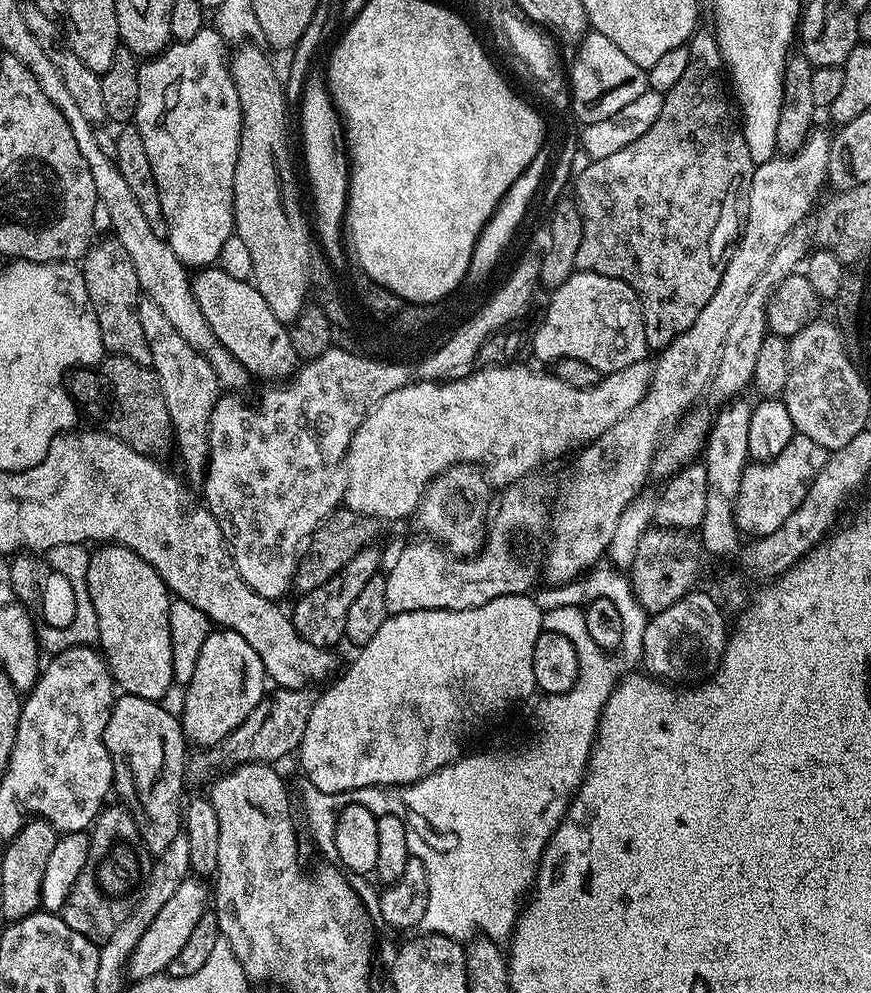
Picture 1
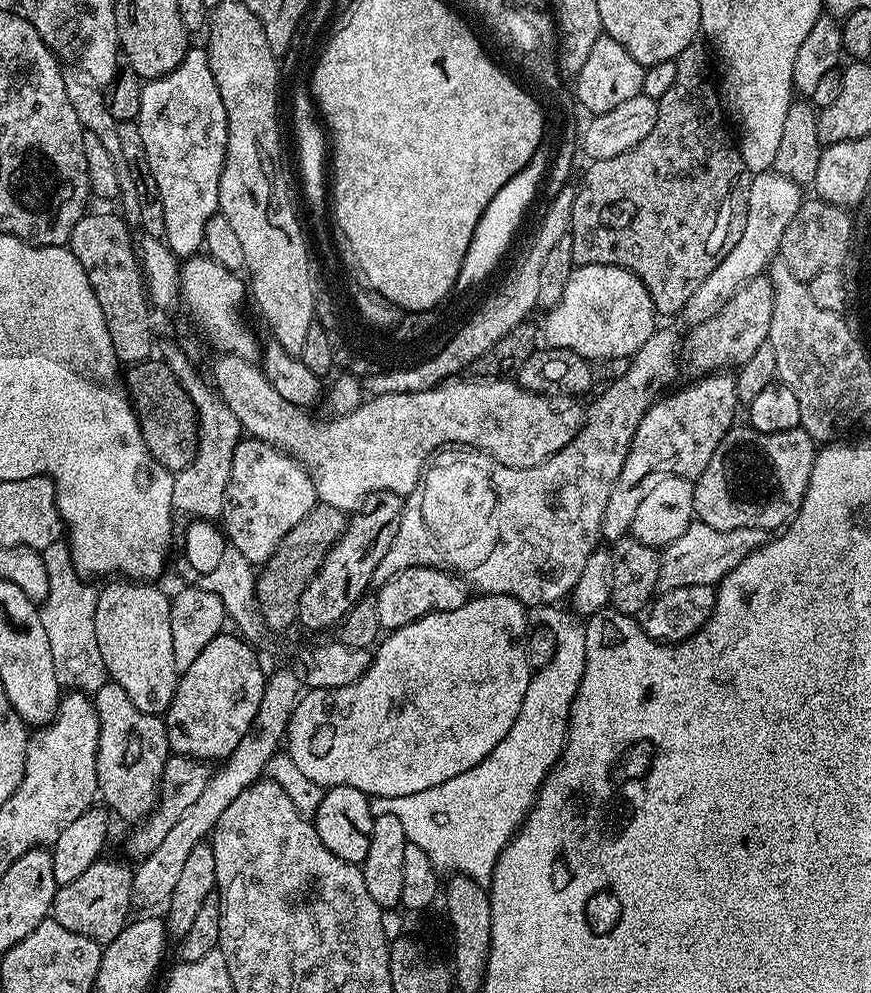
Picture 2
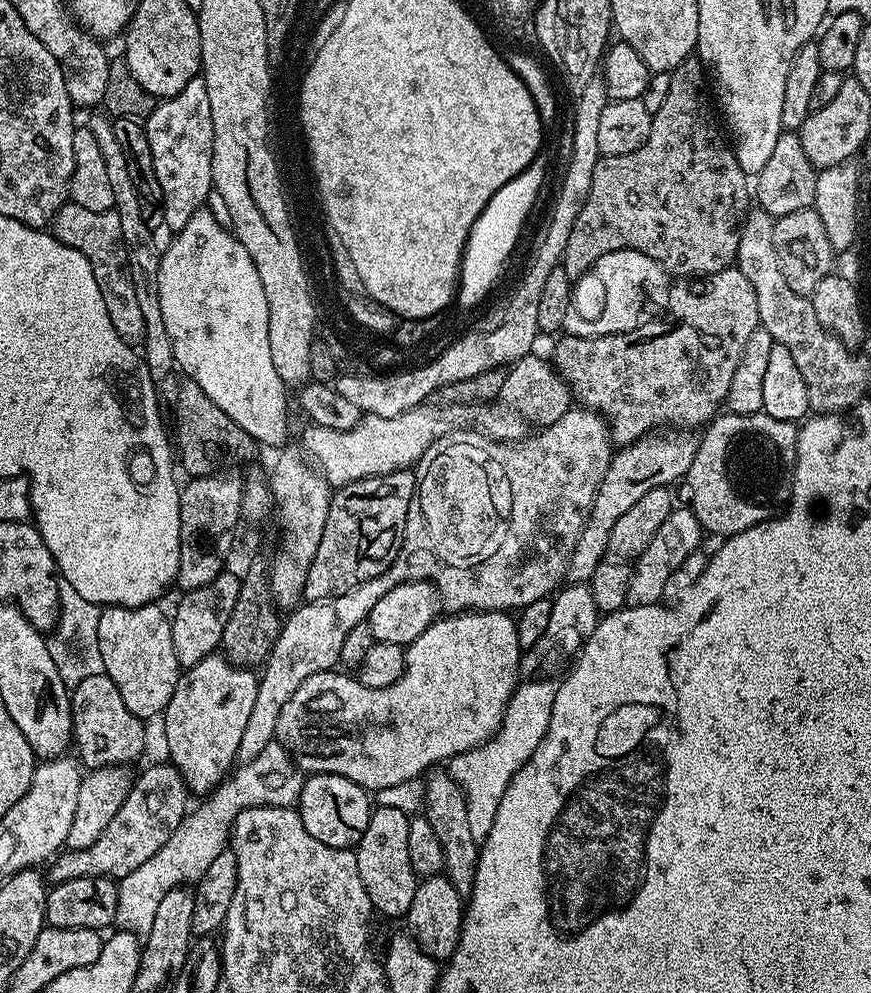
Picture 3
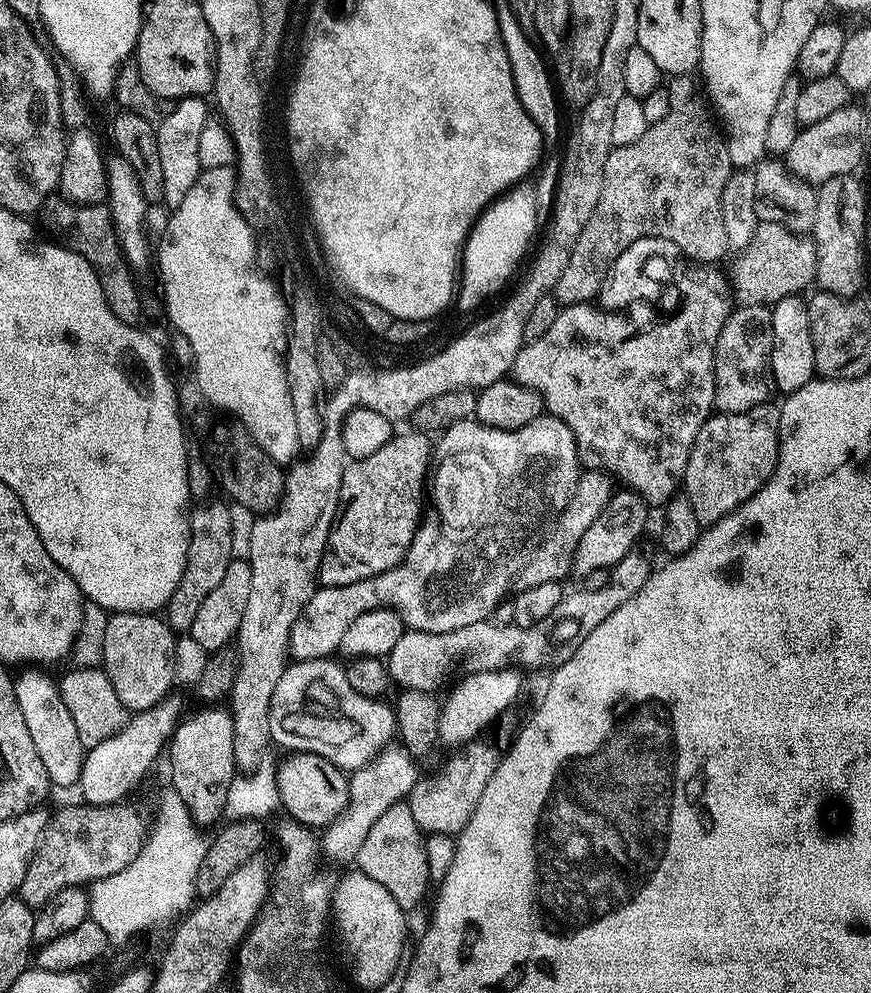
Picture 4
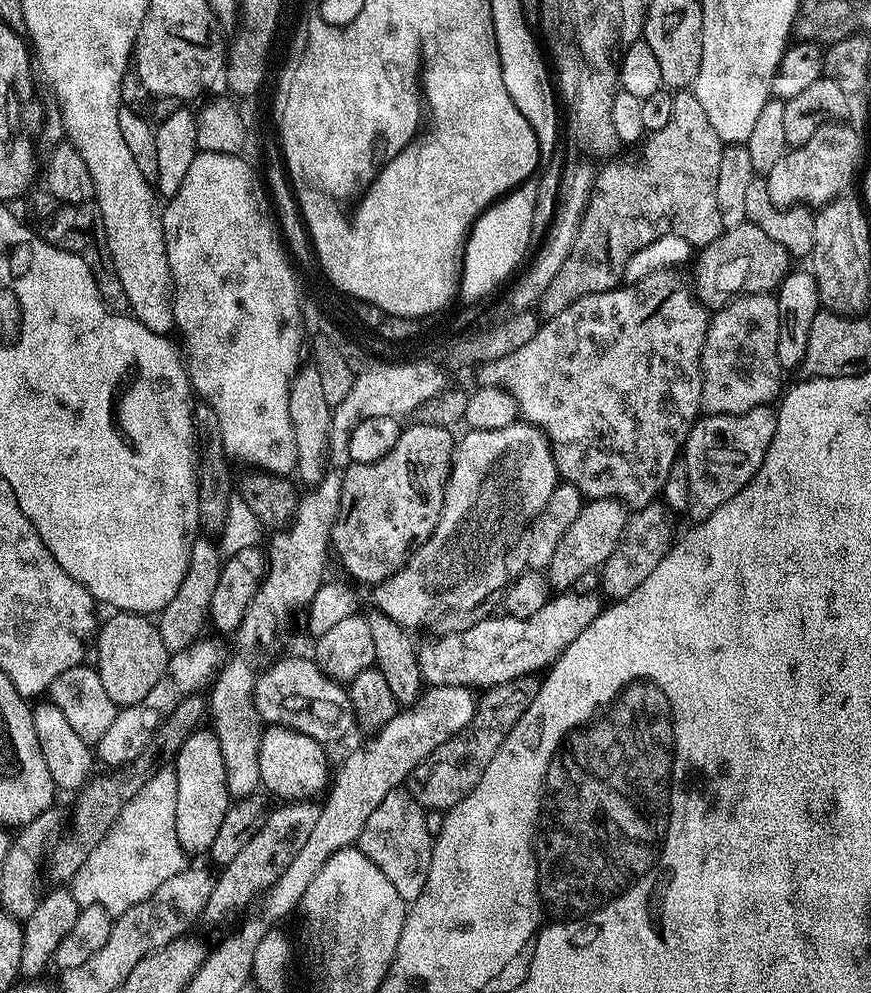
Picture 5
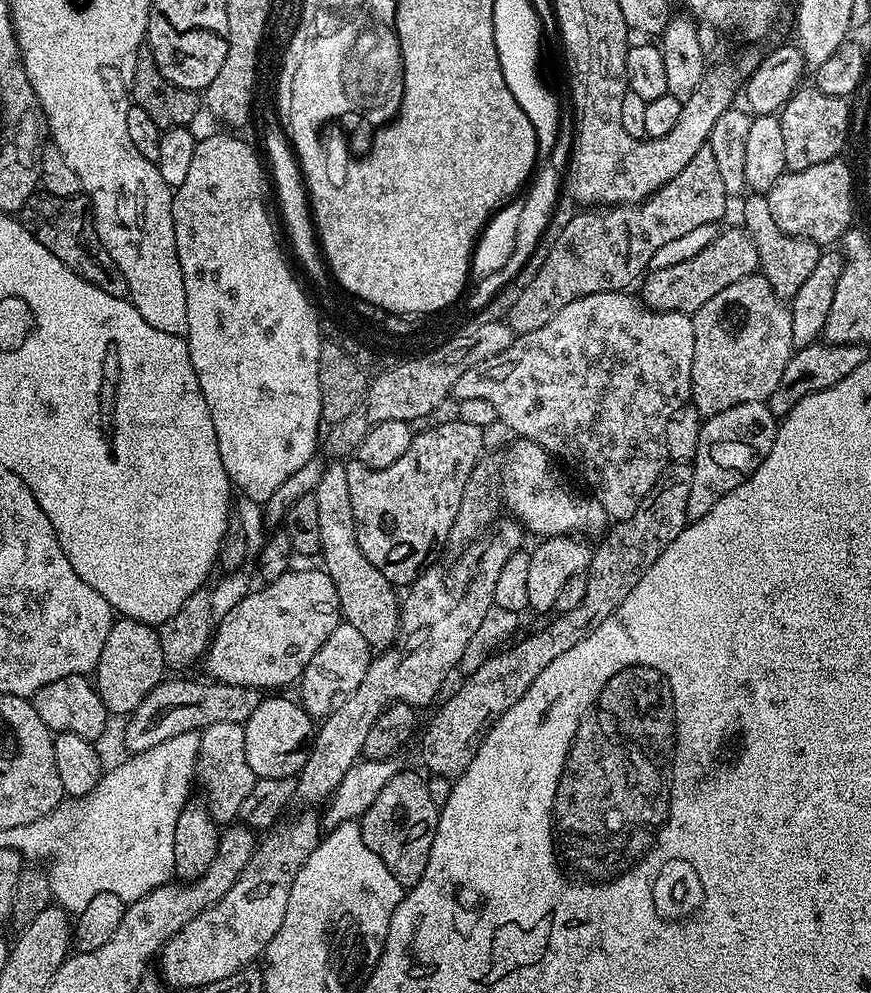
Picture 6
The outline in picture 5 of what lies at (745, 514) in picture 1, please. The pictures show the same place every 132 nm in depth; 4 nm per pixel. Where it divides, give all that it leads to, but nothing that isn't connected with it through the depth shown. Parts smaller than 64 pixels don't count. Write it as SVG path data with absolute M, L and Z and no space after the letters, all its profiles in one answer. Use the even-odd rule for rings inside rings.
M771 407L755 408L737 416L709 416L697 419L682 445L682 458L689 472L687 515L699 522L710 518L722 502L734 498L754 478L774 438L776 413Z

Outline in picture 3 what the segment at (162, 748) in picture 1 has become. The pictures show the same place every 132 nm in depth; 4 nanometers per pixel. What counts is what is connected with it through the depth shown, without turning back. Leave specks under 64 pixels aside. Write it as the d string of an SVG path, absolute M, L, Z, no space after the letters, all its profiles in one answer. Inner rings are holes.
M108 676L85 678L82 682L78 682L76 688L71 689L70 695L72 697L72 739L74 748L80 751L79 763L85 769L128 766L131 765L131 760L139 758L140 751L144 748L145 725L134 714L130 714L130 710L126 710L126 702L122 702L122 694L118 694L118 686L114 686L114 682L110 682Z

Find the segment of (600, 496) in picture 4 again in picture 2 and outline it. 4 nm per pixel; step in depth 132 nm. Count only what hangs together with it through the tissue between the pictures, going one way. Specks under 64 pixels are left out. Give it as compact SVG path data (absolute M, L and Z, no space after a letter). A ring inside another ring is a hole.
M721 370L697 380L700 380L697 384L692 384L689 388L684 388L681 392L666 397L665 400L657 399L652 407L647 408L644 412L642 422L638 424L638 430L628 447L626 462L610 490L610 502L606 502L606 514L602 514L600 535L605 541L608 539L608 542L615 542L631 533L634 514L638 511L642 498L646 498L653 484L670 475L689 478L700 476L702 470L706 470L706 462L710 462L710 454L718 450L718 442L722 442L724 435L737 423L738 401L735 375Z

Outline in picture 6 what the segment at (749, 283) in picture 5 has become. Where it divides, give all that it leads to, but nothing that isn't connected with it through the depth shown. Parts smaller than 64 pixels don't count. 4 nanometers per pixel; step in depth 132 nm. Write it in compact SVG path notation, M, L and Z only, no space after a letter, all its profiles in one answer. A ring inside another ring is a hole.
M739 227L721 231L702 250L702 254L694 254L694 258L686 258L686 262L678 262L678 266L669 268L652 268L643 277L644 296L642 303L656 312L693 313L702 307L718 290L726 290L730 282L738 282L744 276L751 276L759 269L758 252L751 235Z

